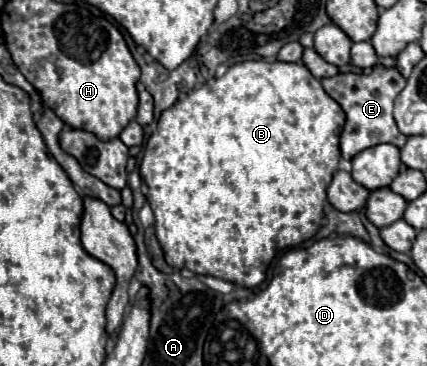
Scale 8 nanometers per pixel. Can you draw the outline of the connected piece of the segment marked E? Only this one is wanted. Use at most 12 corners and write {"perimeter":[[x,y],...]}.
{"perimeter":[[377,65],[371,75],[321,79],[345,115],[341,155],[407,137],[393,119],[405,79]]}

